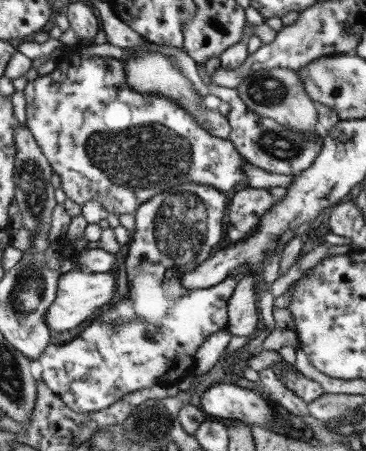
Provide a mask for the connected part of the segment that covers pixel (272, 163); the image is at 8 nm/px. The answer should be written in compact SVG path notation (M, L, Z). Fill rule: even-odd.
M200 78L195 84L202 93L213 93L220 100L231 105L231 110L227 112L226 117L230 125L226 138L240 152L240 156L253 167L259 167L259 169L276 174L295 175L309 167L313 159L317 157L318 151L321 151L325 131L317 136L307 136L303 132L283 129L283 125L249 110L244 100L237 95L236 88L219 87L219 85L213 85L213 83Z

